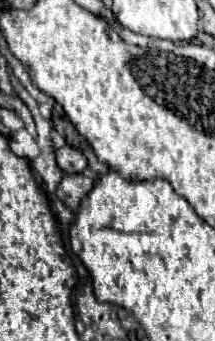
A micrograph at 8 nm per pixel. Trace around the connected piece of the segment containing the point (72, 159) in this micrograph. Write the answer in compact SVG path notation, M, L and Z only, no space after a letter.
M62 146L56 150L56 162L66 174L82 174L88 168L86 156L70 146Z

